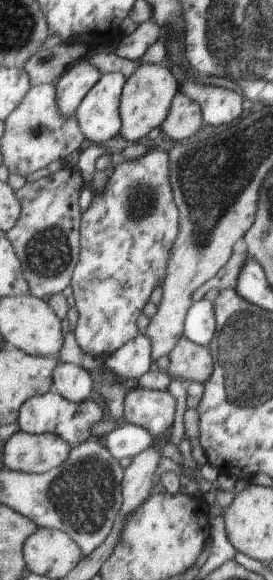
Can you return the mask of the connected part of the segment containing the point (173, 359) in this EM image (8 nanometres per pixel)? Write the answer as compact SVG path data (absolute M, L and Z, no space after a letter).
M182 336L168 354L165 372L171 379L189 380L203 384L215 371L215 360L205 346L191 342Z

